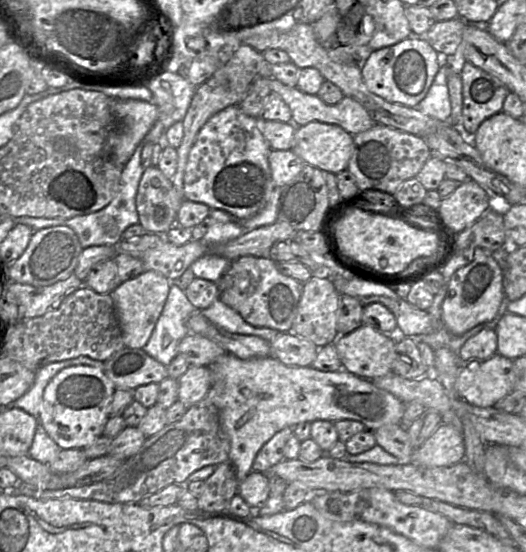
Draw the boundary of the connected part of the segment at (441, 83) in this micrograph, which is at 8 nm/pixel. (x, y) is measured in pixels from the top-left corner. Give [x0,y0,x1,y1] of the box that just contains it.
[416,57,451,121]

